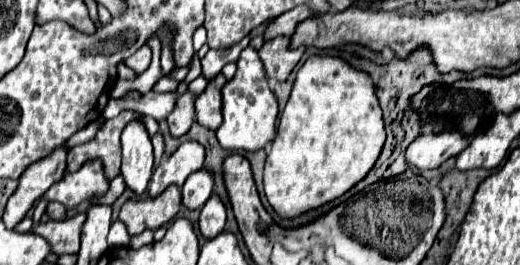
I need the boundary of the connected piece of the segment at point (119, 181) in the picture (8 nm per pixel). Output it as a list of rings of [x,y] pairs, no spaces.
[[[116,175],[112,181],[110,181],[110,191],[98,201],[98,203],[106,203],[106,205],[112,205],[118,197],[120,197],[120,193],[124,191],[124,179],[122,179],[122,175]]]

